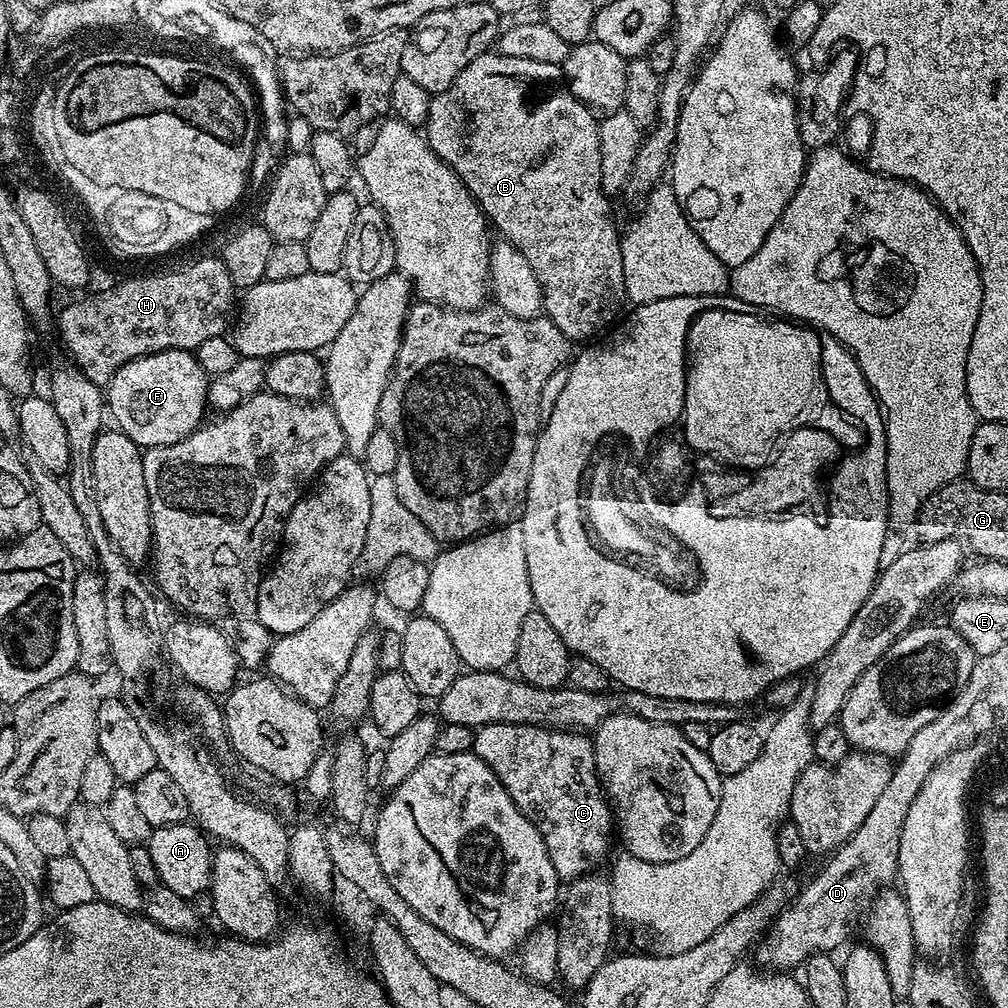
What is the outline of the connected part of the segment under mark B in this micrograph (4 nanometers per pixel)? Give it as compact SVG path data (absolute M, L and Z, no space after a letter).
M489 50L474 58L474 62L470 62L470 66L466 66L466 70L462 70L462 74L458 74L458 78L454 78L454 82L446 90L433 95L426 125L426 139L434 154L438 154L438 158L445 160L458 174L458 178L462 178L462 182L488 217L491 227L497 233L500 231L504 235L501 237L507 243L513 244L522 254L522 258L526 258L526 262L530 262L530 270L538 274L538 282L542 286L544 295L544 312L548 319L554 322L554 326L562 330L562 334L569 342L576 342L576 340L588 342L595 337L592 336L595 332L603 333L617 319L615 316L620 311L621 313L625 311L624 304L626 305L628 300L626 274L622 274L622 246L620 245L622 236L619 231L616 233L616 224L612 221L612 208L608 205L609 193L600 189L602 146L598 142L599 133L600 125L592 109L585 106L578 98L574 98L574 94L568 91L561 65L534 62L530 58L510 58L502 55L499 50Z

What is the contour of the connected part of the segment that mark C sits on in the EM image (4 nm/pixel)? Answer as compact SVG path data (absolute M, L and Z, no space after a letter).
M483 724L475 729L472 738L472 751L494 770L518 810L542 834L550 862L554 862L554 870L564 882L595 873L608 856L608 843L614 840L612 809L600 786L600 775L596 773L596 749L593 741L584 736L587 735L580 730L557 730L545 728L543 724Z

